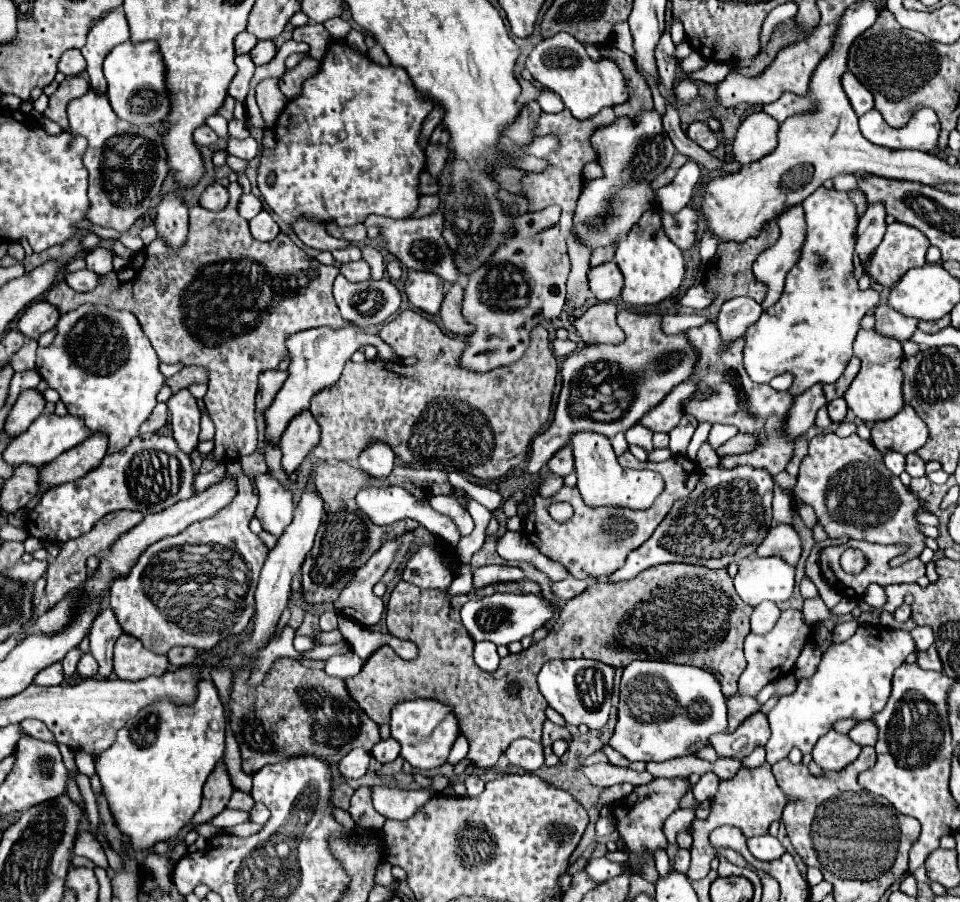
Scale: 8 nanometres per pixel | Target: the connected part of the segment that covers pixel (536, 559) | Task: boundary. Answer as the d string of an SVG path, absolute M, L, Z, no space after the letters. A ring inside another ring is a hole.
M507 531L497 543L497 553L507 561L533 563L537 569L547 573L549 579L553 581L561 581L567 577L567 569L561 563L547 559L537 547L533 547L533 543L529 543L529 539L525 539L523 533Z

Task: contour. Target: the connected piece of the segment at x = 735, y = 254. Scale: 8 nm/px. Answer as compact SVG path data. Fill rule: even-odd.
M769 221L769 223L763 227L763 231L761 231L759 237L747 239L747 241L743 241L743 243L719 243L717 253L715 253L715 261L707 263L707 267L705 267L705 281L703 281L705 289L707 289L707 291L711 289L711 291L715 293L715 301L713 301L709 307L701 309L701 311L683 309L683 313L697 313L697 315L709 317L709 321L715 321L715 317L719 315L721 305L723 305L725 301L733 299L733 297L745 295L745 297L751 297L751 299L755 299L757 303L761 303L767 289L765 289L763 283L755 281L753 271L751 271L751 265L753 265L753 261L757 259L757 255L761 255L765 249L769 249L769 245L773 245L773 235L779 235L779 225L777 225L777 221L773 221L773 223Z

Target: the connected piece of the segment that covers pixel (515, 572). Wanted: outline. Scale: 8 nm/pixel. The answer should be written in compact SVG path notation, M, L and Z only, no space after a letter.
M487 565L473 571L473 589L481 589L495 583L507 583L507 581L523 581L525 573L519 567L503 567L503 565Z

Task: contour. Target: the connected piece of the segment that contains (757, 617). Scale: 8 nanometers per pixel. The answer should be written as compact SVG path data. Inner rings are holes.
M763 601L761 605L755 607L751 615L751 631L757 635L769 633L775 627L779 615L781 615L781 609L773 601Z

